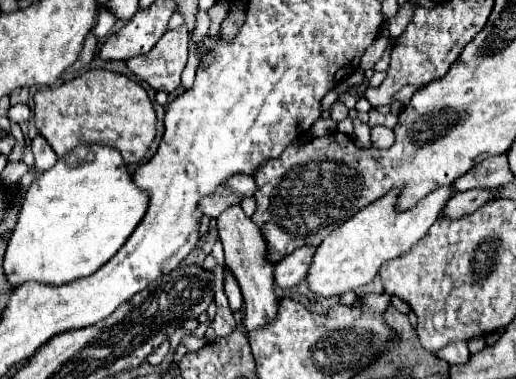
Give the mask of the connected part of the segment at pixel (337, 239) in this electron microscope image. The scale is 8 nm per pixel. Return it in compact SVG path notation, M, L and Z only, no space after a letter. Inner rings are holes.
M437 189L403 213L393 213L395 195L385 195L377 203L355 213L353 219L347 219L317 247L305 277L309 291L319 297L337 297L371 283L385 261L403 255L429 231L429 227L443 213L451 193L451 189Z

